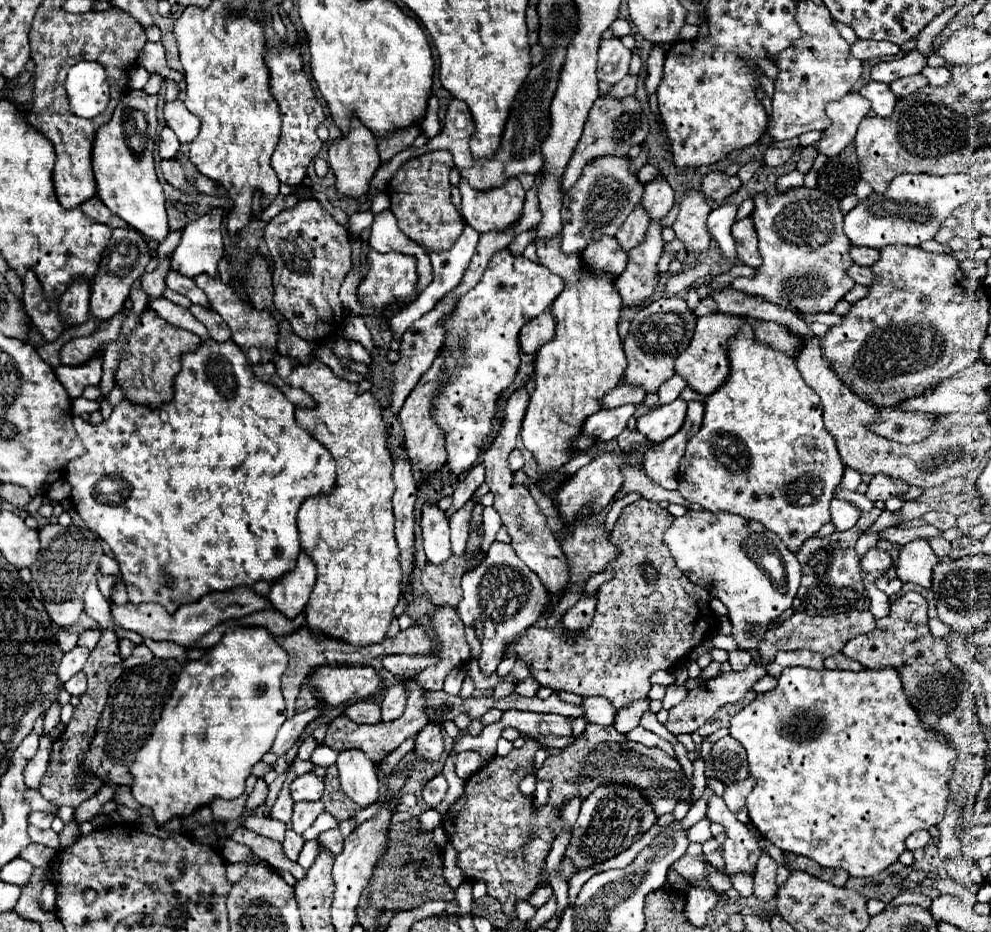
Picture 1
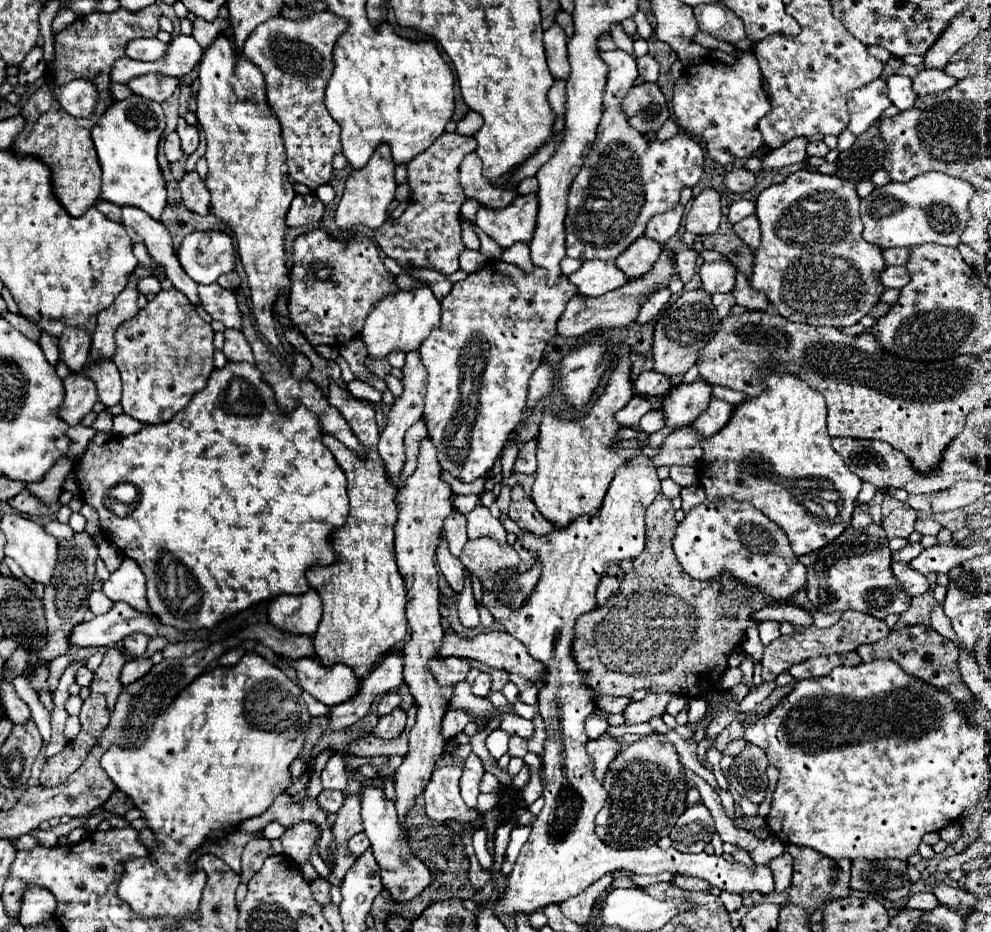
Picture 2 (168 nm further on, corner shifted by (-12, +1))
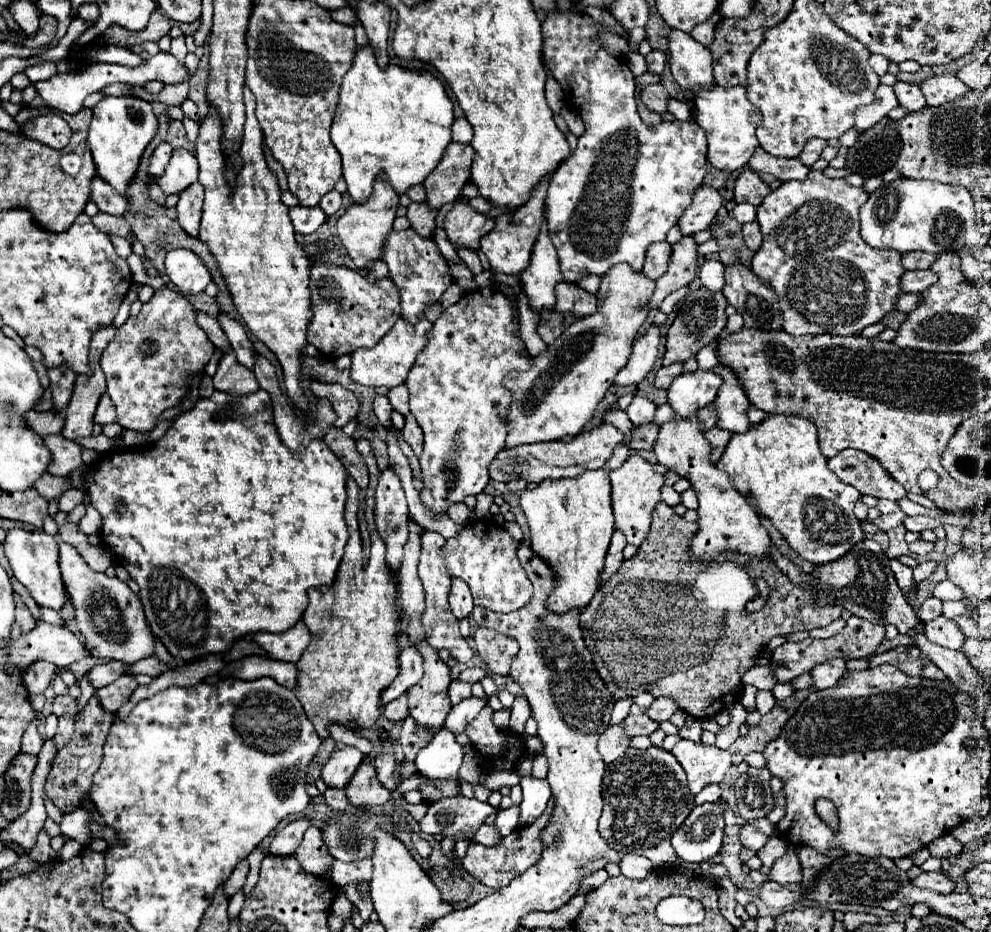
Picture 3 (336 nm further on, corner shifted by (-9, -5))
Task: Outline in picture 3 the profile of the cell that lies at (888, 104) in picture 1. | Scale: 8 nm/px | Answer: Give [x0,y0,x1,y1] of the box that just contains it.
[895,82,925,110]

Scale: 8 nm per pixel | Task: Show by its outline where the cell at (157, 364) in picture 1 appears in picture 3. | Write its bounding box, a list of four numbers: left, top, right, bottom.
[101,288,215,432]

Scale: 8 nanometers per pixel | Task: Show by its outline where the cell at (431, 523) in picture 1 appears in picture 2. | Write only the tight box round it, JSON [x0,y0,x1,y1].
[436,538,464,592]

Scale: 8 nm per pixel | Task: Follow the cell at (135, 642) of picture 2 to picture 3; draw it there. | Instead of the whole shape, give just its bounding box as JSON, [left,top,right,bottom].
[44,516,155,664]

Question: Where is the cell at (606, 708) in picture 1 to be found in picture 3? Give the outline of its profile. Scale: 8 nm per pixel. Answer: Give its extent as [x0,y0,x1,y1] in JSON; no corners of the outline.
[647,698,679,722]

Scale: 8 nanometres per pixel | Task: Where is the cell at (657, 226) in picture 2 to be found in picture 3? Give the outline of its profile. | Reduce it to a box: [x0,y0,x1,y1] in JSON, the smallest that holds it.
[643,242,671,280]

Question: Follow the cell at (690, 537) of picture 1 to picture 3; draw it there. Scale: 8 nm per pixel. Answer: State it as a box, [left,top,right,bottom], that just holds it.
[655,412,771,562]

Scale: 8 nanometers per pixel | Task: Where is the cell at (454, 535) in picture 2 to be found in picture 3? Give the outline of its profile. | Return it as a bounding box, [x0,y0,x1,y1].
[419,532,473,662]

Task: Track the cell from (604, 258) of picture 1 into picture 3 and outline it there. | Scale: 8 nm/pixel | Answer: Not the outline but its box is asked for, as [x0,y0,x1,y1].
[555,282,597,318]

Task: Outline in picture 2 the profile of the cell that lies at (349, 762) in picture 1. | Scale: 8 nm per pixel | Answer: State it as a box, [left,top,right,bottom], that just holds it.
[360,784,430,900]

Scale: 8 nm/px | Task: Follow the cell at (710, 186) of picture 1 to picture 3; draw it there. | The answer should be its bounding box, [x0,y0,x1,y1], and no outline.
[735,168,769,206]

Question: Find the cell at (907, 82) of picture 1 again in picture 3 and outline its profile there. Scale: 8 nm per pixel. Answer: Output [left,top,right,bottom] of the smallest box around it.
[921,74,969,106]

